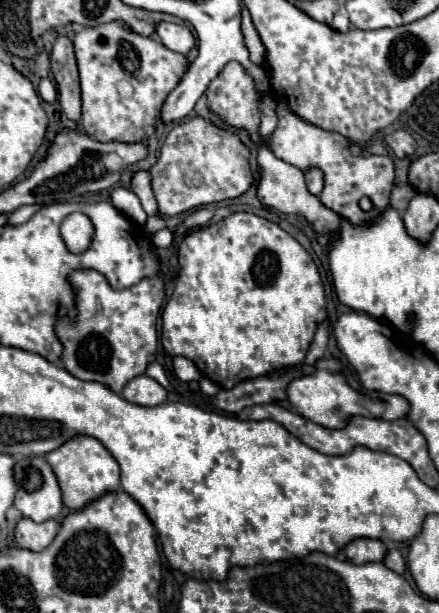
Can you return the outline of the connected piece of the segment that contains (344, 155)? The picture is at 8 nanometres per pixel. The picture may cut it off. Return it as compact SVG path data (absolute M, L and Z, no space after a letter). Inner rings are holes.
M283 100L277 104L277 116L279 124L275 132L271 134L271 150L277 158L307 170L311 166L317 166L325 174L325 188L319 196L321 204L333 210L335 214L347 218L353 224L365 222L369 216L375 216L377 212L385 210L389 206L389 194L393 188L393 174L391 174L391 158L389 156L353 156L349 152L349 140L341 136L339 132L323 130L301 116L297 116ZM363 196L369 196L375 204L375 210L371 214L365 214L359 210L359 200Z

